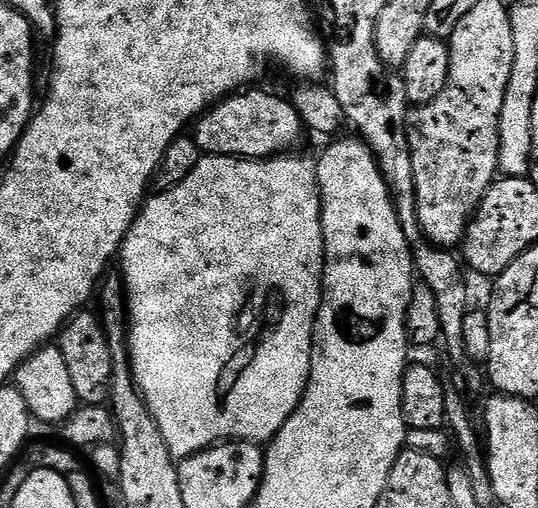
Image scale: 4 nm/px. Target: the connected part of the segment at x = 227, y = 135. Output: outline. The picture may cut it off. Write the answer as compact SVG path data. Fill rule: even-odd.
M256 88L237 91L231 97L225 97L195 122L194 136L201 154L213 157L267 159L295 150L292 148L299 143L300 136L305 136L306 133L298 111L289 100L284 98L283 101L272 93L263 93Z

